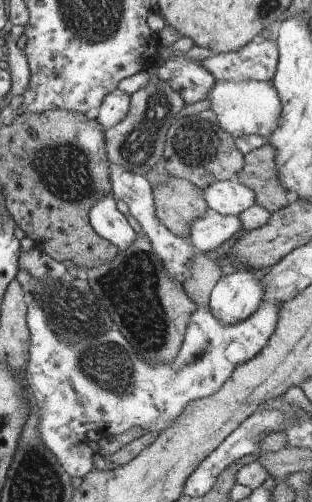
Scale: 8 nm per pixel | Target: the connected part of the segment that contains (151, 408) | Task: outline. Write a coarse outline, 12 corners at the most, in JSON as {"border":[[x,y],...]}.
{"border":[[29,297],[25,384],[65,472],[89,431],[165,431],[275,332],[277,303],[191,315],[151,366],[119,329],[59,340]]}

